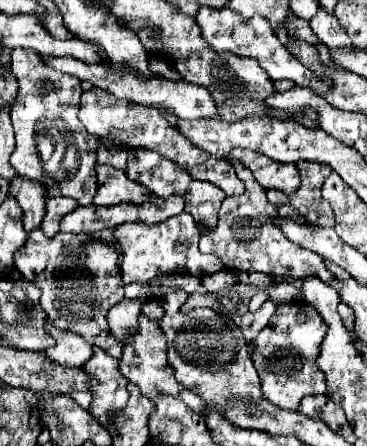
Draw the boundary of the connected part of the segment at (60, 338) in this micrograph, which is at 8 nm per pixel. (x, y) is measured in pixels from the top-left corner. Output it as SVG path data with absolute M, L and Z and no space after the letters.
M50 321L46 323L44 327L52 339L56 341L54 347L46 349L46 355L64 365L64 367L84 367L84 363L90 359L92 355L92 347L90 343L86 343L82 337L78 337L76 333L72 331L62 331L62 329L56 329Z

